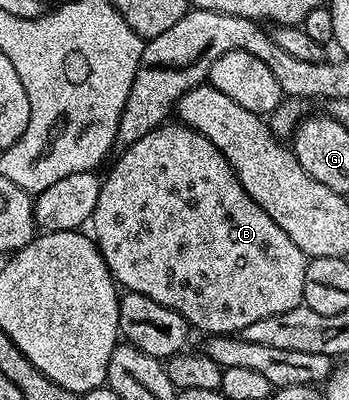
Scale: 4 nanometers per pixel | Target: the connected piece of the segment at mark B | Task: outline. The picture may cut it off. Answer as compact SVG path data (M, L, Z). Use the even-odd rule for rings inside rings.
M165 124L146 132L142 140L131 143L125 149L128 151L113 164L112 171L106 176L103 175L98 204L92 213L90 227L92 226L94 241L100 247L100 254L113 279L125 291L150 296L150 300L158 300L158 304L178 311L189 327L196 329L197 326L198 329L205 330L205 335L208 336L235 335L242 328L246 328L246 324L254 324L266 316L278 316L278 312L290 312L290 308L301 306L304 301L306 268L310 261L308 255L304 254L302 248L298 248L298 244L294 244L294 240L290 240L290 236L286 236L286 232L282 232L282 228L278 228L278 224L274 224L274 220L270 220L270 216L266 216L266 212L262 212L262 208L244 191L226 156L222 156L222 152L209 138L188 125L175 125Z

